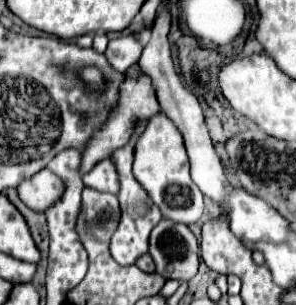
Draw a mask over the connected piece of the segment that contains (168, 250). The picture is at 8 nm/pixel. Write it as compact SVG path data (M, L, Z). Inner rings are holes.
M163 219L151 233L149 253L165 279L193 279L199 267L199 243L187 225Z

